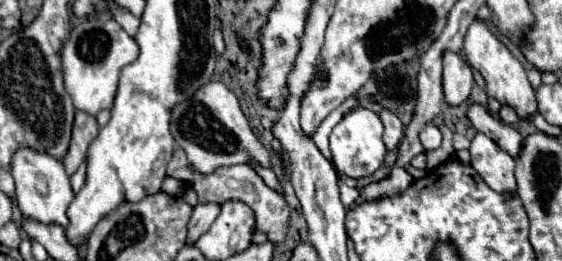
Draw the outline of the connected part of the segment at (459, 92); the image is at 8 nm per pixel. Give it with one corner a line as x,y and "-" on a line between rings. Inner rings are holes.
460,53
446,55
444,59
444,97
448,105
460,105
468,99
474,85
474,71

